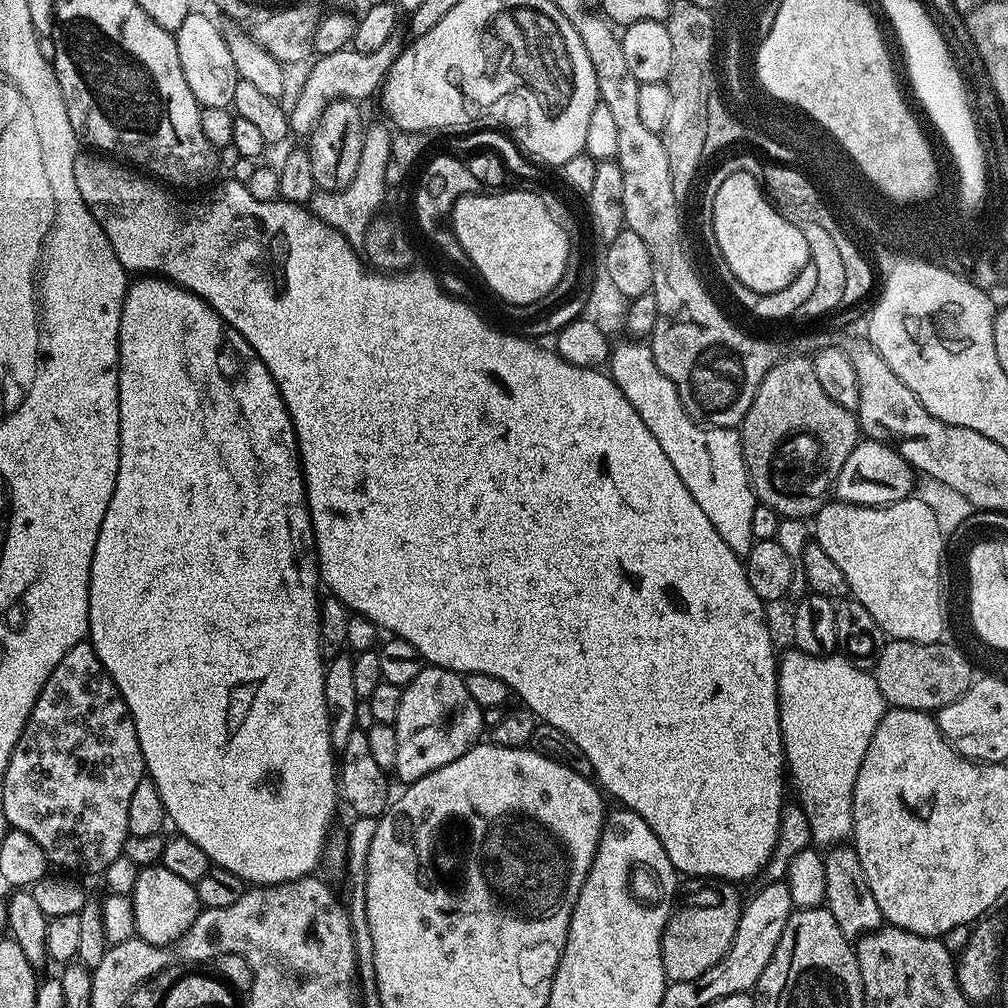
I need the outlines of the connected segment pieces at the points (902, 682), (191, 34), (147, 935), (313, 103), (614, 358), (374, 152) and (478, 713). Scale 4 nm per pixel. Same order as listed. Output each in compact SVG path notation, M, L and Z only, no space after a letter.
M889 639L885 643L882 654L876 660L876 667L874 669L874 675L878 682L878 690L882 690L882 698L885 705L932 714L944 708L950 702L962 698L962 694L966 694L966 690L974 679L972 664L954 645L944 643L923 644L922 642L914 642L913 640L894 639Z
M197 10L189 11L186 22L174 33L178 46L178 62L182 62L182 75L186 77L186 86L190 86L190 94L199 102L201 109L206 107L228 108L234 98L234 86L241 80L234 66L234 54L230 54L232 44L220 34L220 28L208 16Z
M160 862L137 871L130 899L136 923L135 935L151 944L169 945L190 928L202 910L196 885L186 882L186 878L178 878L178 874L170 874Z
M396 38L388 40L386 46L378 46L378 50L373 52L357 52L355 48L349 46L340 52L319 57L315 61L317 64L309 70L292 108L290 104L288 126L291 135L311 137L312 131L320 123L322 114L333 103L338 100L364 102L376 87L377 91L385 83L388 71L402 51L402 44L398 41Z
M647 343L620 344L617 348L615 345L610 352L610 375L622 390L622 394L626 394L630 406L638 410L638 418L646 422L646 430L650 430L650 434L658 438L658 446L662 446L662 451L666 458L670 458L674 470L678 470L678 478L686 482L686 490L694 494L694 502L702 506L702 514L706 514L706 518L714 522L714 530L718 530L718 534L725 536L726 546L730 546L730 550L734 550L741 558L746 557L754 543L750 518L754 518L758 501L748 478L748 467L744 461L744 447L740 444L739 431L736 428L713 428L693 420L684 409L676 384L670 382L670 378L666 378L662 370L658 370L651 347Z
M376 128L367 133L362 146L362 158L358 158L358 170L354 170L354 182L346 186L343 191L336 193L313 192L310 201L312 215L319 218L323 224L330 226L335 232L348 240L352 248L363 249L366 230L377 219L380 203L384 200L384 187L386 187L386 162L390 160L392 153L391 131L384 128Z
M425 666L414 678L414 682L403 685L402 702L398 706L398 718L395 728L397 732L397 762L394 775L407 786L420 780L426 774L454 762L462 754L466 754L481 739L480 732L484 728L484 713L474 702L474 698L464 685L465 677L449 668Z

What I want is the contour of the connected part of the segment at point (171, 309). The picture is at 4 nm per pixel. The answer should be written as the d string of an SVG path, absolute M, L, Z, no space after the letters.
M140 278L140 279L137 279L137 280L140 280L140 281L138 281L138 282L137 282L137 284L136 284L136 281L135 281L135 282L132 282L132 283L129 283L129 285L128 285L128 294L127 294L127 298L125 298L125 300L124 300L124 306L123 306L123 310L122 310L122 318L121 318L121 319L120 319L120 358L119 358L119 361L118 361L118 363L119 363L119 365L120 365L120 373L119 373L119 374L118 374L118 398L119 398L119 399L120 399L120 461L119 461L119 462L118 462L118 478L117 478L117 479L116 479L116 485L115 485L115 486L114 486L114 494L113 494L113 495L112 495L112 497L111 497L111 498L110 498L110 506L106 506L106 518L102 518L102 530L98 530L98 542L97 542L97 543L96 543L96 545L95 545L95 546L94 546L94 558L93 558L93 559L92 559L92 565L91 565L91 566L90 566L90 590L89 590L89 591L88 591L88 636L89 636L89 637L90 637L90 643L91 643L91 645L92 645L92 649L93 649L93 650L95 650L95 652L96 652L96 653L97 653L97 654L98 654L98 658L99 658L99 659L100 659L100 661L101 661L101 662L102 662L102 666L103 666L103 667L104 667L104 668L105 668L105 670L107 670L107 671L108 671L108 676L109 676L109 678L110 678L110 679L112 679L112 681L114 681L114 683L116 683L116 689L118 689L118 690L119 690L119 692L120 692L120 696L121 696L121 698L122 698L122 699L123 699L123 700L124 700L124 701L125 701L125 702L126 702L126 706L127 706L127 707L128 707L128 712L129 712L129 713L130 713L130 715L132 715L132 721L133 721L133 722L134 722L134 726L135 726L135 727L136 727L136 733L137 733L137 734L138 734L138 742L139 742L139 743L140 743L140 745L141 745L141 746L142 746L142 754L143 754L143 755L144 755L144 767L145 767L145 769L146 769L146 772L147 772L147 775L148 775L148 776L149 776L149 777L150 777L150 778L151 778L151 780L152 780L152 781L153 781L153 782L154 782L154 786L158 786L158 794L159 794L159 795L160 795L160 797L161 797L161 798L162 798L162 802L163 802L163 803L164 803L164 811L165 811L165 813L166 813L166 816L167 816L167 819L168 819L168 820L169 820L169 821L171 821L171 823L172 823L172 820L173 820L173 822L174 822L174 823L176 823L176 828L175 828L175 831L176 831L176 832L177 832L177 833L179 833L179 835L181 835L181 836L185 836L185 837L186 837L186 838L190 838L190 842L194 842L194 843L195 843L195 844L196 844L196 845L197 845L197 846L202 846L202 850L203 850L203 851L204 851L204 853L206 853L206 854L207 854L207 855L208 855L208 859L209 859L209 861L211 861L211 863L212 863L212 864L213 864L213 865L215 865L215 867L217 867L217 868L225 868L225 869L226 869L226 870L230 870L230 874L238 874L238 878L242 878L242 879L243 879L243 880L244 880L244 881L246 881L246 882L247 882L247 883L248 883L248 884L249 884L249 885L252 885L252 886L267 886L267 885L269 885L269 884L285 884L285 883L286 883L286 882L290 882L290 881L291 881L291 880L301 880L301 878L302 878L302 877L304 877L304 876L310 876L310 875L313 875L313 873L315 873L315 872L316 872L316 871L317 871L317 870L316 870L316 869L315 869L315 868L316 868L316 867L318 867L318 866L319 866L319 864L320 864L320 859L322 859L322 858L323 858L323 856L324 856L324 843L326 843L326 842L327 842L327 840L328 840L328 827L330 827L330 826L331 826L331 824L332 824L332 819L334 819L334 818L335 818L335 816L336 816L336 800L337 800L337 804L338 804L338 797L339 797L339 796L340 796L340 785L339 785L339 783L338 783L338 752L337 752L337 749L335 749L335 748L333 748L333 746L332 746L332 720L331 720L331 719L330 719L330 718L329 718L329 717L328 717L328 707L327 707L327 706L326 706L326 690L325 690L325 689L324 689L324 670L325 670L325 667L326 667L326 656L323 656L323 654L322 654L322 653L320 653L320 648L321 648L321 649L322 649L322 637L321 637L321 635L320 635L320 602L321 602L321 599L322 599L322 592L319 592L319 590L318 590L318 589L316 589L316 587L318 587L318 586L319 586L319 587L321 587L321 584L322 584L322 581L321 581L321 578L320 578L320 566L319 566L319 563L318 563L318 561L317 561L317 558L316 558L316 535L314 535L314 533L312 533L312 516L311 516L311 515L310 515L310 514L309 514L309 512L308 512L308 498L307 498L307 495L306 495L306 489L305 489L305 487L304 487L304 469L303 469L303 468L301 468L301 467L300 467L300 450L299 450L299 447L298 447L298 445L297 445L297 442L296 442L296 431L295 431L295 430L294 430L294 426L293 426L293 425L292 425L292 419L291 419L291 418L290 418L290 414L289 414L289 413L288 413L288 408L287 408L287 407L286 407L286 405L284 405L284 399L283 399L283 398L282 398L282 394L281 394L281 393L280 393L280 391L279 391L279 390L278 390L278 386L277 386L277 385L276 385L276 383L275 383L275 382L274 382L274 378L273 378L273 377L272 377L272 375L271 375L271 374L270 374L270 370L266 370L266 366L265 366L265 365L264 365L264 363L263 363L263 362L262 362L262 358L258 358L258 357L257 357L257 356L256 356L256 354L255 354L255 352L253 352L253 351L252 351L252 348L251 348L251 347L250 347L250 346L249 346L249 345L248 345L248 343L247 343L247 342L246 342L246 338L242 338L242 337L241 337L241 336L238 336L238 335L235 335L235 334L229 334L229 333L228 333L228 332L227 332L227 331L226 331L226 325L225 325L225 323L224 323L224 321L223 321L223 320L221 320L221 318L220 318L220 315L218 315L218 313L216 313L216 312L215 312L215 311L214 311L214 309L212 309L212 308L211 308L211 306L209 306L209 304L208 304L208 303L207 303L207 302L206 302L206 301L204 301L204 300L201 300L201 299L200 299L200 297L199 297L199 296L196 296L196 295L194 295L194 294L193 294L193 293L192 293L192 292L188 292L188 291L186 291L186 289L184 289L184 288L181 288L181 287L180 287L180 285L179 285L179 284L173 284L173 283L172 283L172 281L170 281L170 280L166 280L166 279L163 279L163 278Z

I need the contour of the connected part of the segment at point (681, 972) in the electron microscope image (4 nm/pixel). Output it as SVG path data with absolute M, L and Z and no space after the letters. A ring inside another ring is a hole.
M700 888L690 893L684 909L669 916L668 925L664 927L660 957L664 963L665 977L669 981L689 980L698 978L698 974L706 974L710 966L714 966L728 953L741 911L741 901L736 901L732 896L723 896L716 888Z

